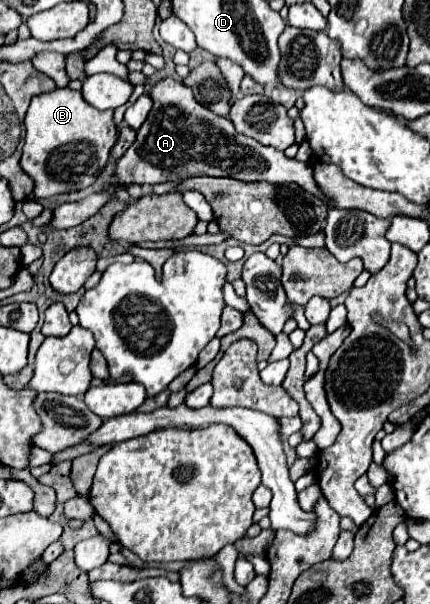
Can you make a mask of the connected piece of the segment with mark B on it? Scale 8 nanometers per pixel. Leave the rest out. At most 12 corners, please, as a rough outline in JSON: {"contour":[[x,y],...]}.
{"contour":[[79,90],[31,100],[21,168],[35,198],[95,182],[113,112]]}

